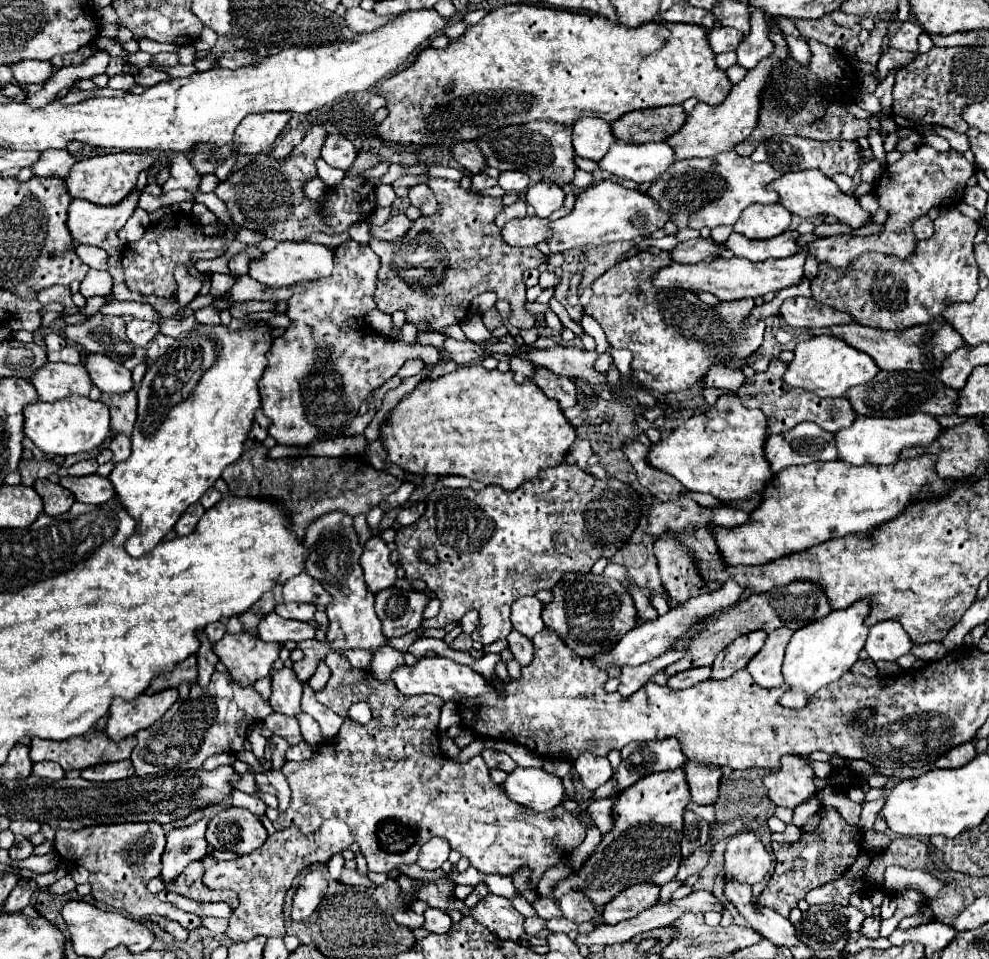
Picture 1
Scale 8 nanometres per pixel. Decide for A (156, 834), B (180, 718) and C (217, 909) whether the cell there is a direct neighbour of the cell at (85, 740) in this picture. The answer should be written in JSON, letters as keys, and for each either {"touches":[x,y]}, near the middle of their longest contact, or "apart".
{"A":"apart","B":{"touches":[134,747]},"C":"apart"}

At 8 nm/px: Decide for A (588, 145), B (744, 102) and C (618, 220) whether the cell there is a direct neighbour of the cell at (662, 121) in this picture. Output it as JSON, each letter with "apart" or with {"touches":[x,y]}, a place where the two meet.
{"A":{"touches":[612,133]},"B":{"touches":[678,130]},"C":"apart"}

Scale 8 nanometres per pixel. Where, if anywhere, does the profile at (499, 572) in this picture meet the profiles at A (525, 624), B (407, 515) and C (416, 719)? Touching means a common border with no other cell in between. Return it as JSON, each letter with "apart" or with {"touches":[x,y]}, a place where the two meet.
{"A":{"touches":[512,603]},"B":{"touches":[419,518]},"C":"apart"}

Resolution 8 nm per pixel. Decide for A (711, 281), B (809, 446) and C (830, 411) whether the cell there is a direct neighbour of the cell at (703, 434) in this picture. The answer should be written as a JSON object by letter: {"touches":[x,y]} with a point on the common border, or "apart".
{"A":"apart","B":{"touches":[767,456]},"C":{"touches":[754,408]}}

